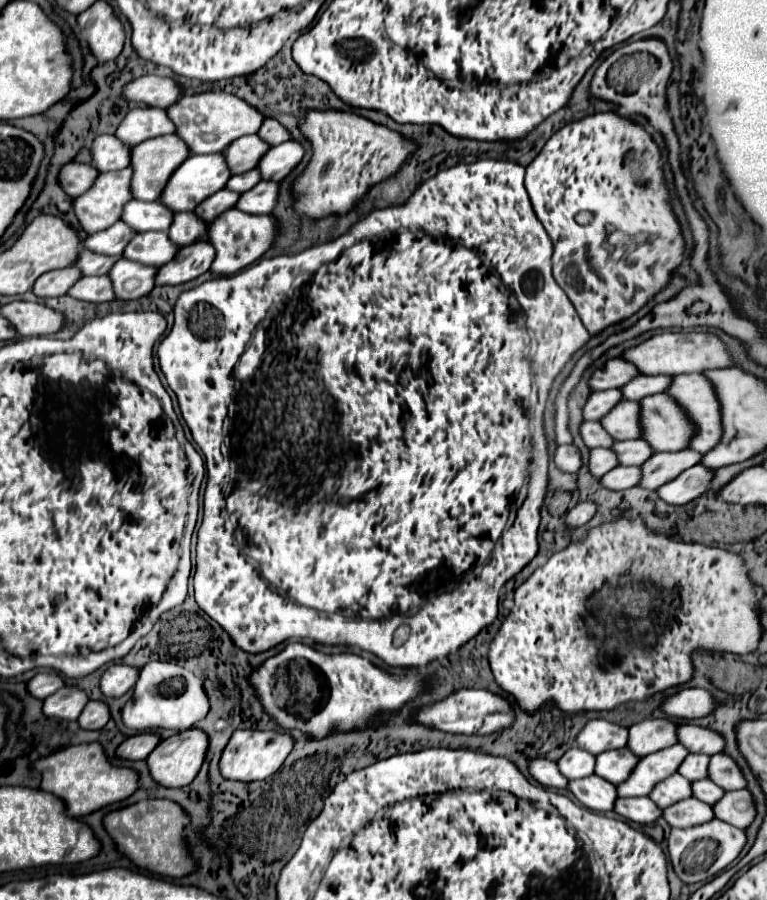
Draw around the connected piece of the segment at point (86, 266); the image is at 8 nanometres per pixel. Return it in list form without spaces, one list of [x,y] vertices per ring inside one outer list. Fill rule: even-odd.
[[[79,251],[79,259],[75,259],[73,267],[81,271],[81,275],[105,275],[109,267],[117,261],[119,257],[107,257],[107,255],[97,255],[91,251]]]

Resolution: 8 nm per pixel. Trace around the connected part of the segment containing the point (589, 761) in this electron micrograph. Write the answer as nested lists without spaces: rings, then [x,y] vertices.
[[[569,749],[557,759],[557,767],[561,775],[565,775],[567,779],[579,779],[591,775],[593,765],[595,765],[595,755],[581,749]]]

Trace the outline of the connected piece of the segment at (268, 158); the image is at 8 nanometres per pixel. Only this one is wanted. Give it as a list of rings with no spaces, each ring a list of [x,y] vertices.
[[[287,141],[271,147],[265,155],[261,155],[257,163],[257,171],[265,181],[281,181],[291,173],[291,169],[301,161],[303,147],[295,141]]]

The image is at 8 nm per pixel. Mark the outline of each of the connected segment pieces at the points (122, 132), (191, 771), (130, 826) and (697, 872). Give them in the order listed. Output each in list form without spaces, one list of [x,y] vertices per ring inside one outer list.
[[[137,107],[127,113],[127,117],[115,129],[115,137],[125,145],[133,147],[145,139],[173,133],[175,127],[167,119],[163,109],[157,107]]]
[[[199,729],[181,731],[169,739],[163,739],[145,763],[153,781],[161,787],[175,789],[193,781],[203,765],[207,751],[207,735]]]
[[[147,799],[129,807],[109,811],[103,817],[103,827],[113,839],[117,851],[137,867],[143,867],[151,873],[163,877],[183,877],[195,869],[193,859],[183,847],[183,827],[185,827],[183,809],[169,799]]]
[[[711,819],[707,823],[701,823],[689,829],[671,829],[671,835],[667,839],[671,867],[683,883],[697,883],[697,881],[713,879],[733,859],[737,859],[743,845],[745,845],[745,831],[733,825],[727,825],[719,819]]]

